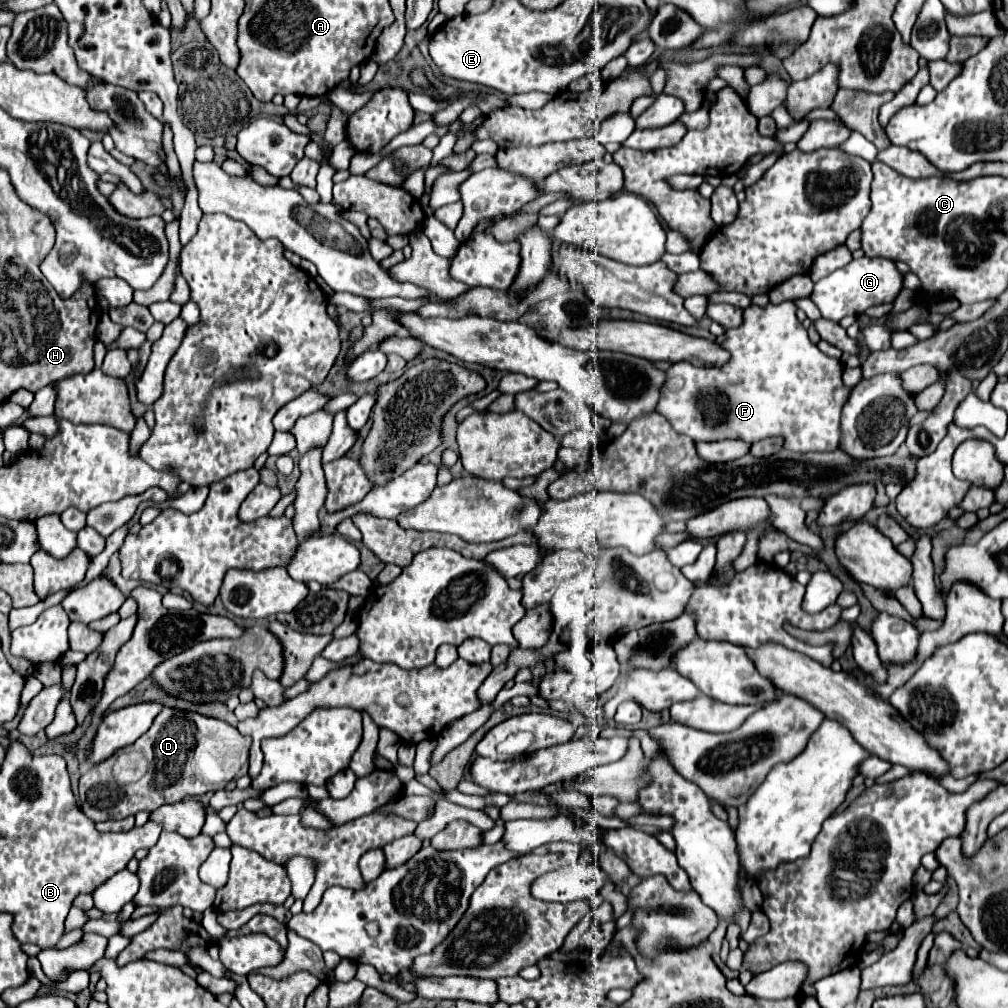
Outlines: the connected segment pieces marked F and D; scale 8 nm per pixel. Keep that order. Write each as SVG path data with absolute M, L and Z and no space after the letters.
M784 301L784 303L768 303L766 307L758 307L758 305L750 305L744 309L742 315L742 325L738 325L736 329L726 329L726 341L722 343L722 349L726 349L732 357L728 363L720 365L720 367L694 367L688 361L678 361L674 363L666 373L666 387L662 387L662 401L658 403L658 413L662 413L678 433L692 437L694 441L722 441L722 439L740 439L746 443L756 443L762 441L764 437L782 437L784 439L784 449L794 451L794 453L806 453L806 451L834 451L840 447L840 439L842 439L842 429L840 429L840 411L842 405L848 401L850 397L850 387L844 385L842 381L842 373L844 373L844 365L840 363L840 359L832 359L828 355L824 355L806 335L806 329L802 327L802 323L796 319L796 305L792 301Z
M162 709L160 715L154 719L152 727L130 747L122 751L140 751L148 757L148 773L126 787L118 787L112 779L112 765L114 759L118 757L112 755L108 761L102 761L100 765L90 767L82 777L80 777L80 809L86 817L90 817L94 823L98 821L108 821L108 819L126 819L130 815L136 815L138 811L154 811L164 803L178 803L186 797L200 797L204 793L214 793L224 789L232 779L236 779L242 773L242 767L246 765L248 769L248 749L250 749L250 737L242 737L236 727L212 719L212 717L202 717L198 713L184 713L178 709Z

